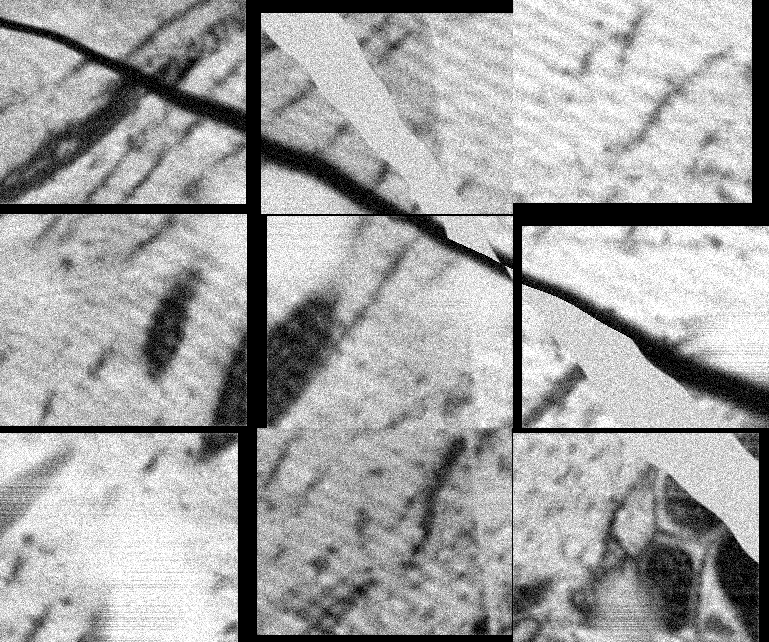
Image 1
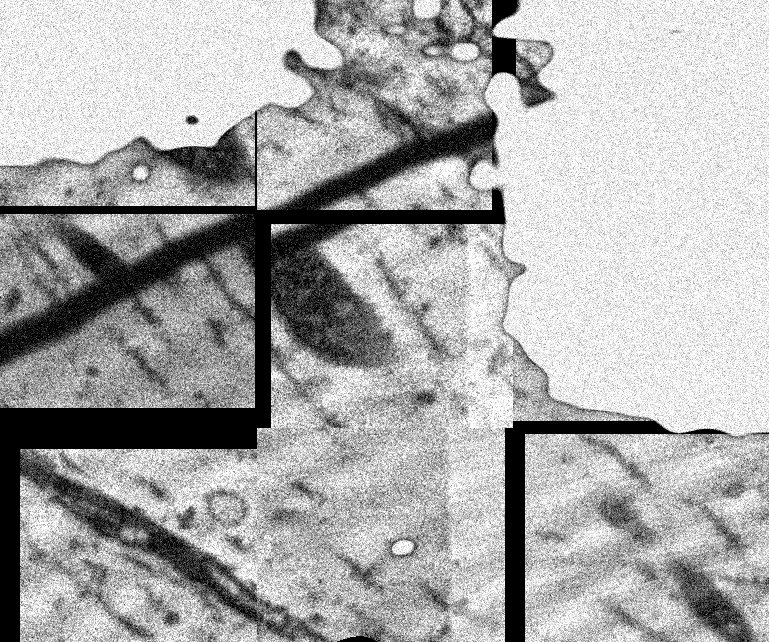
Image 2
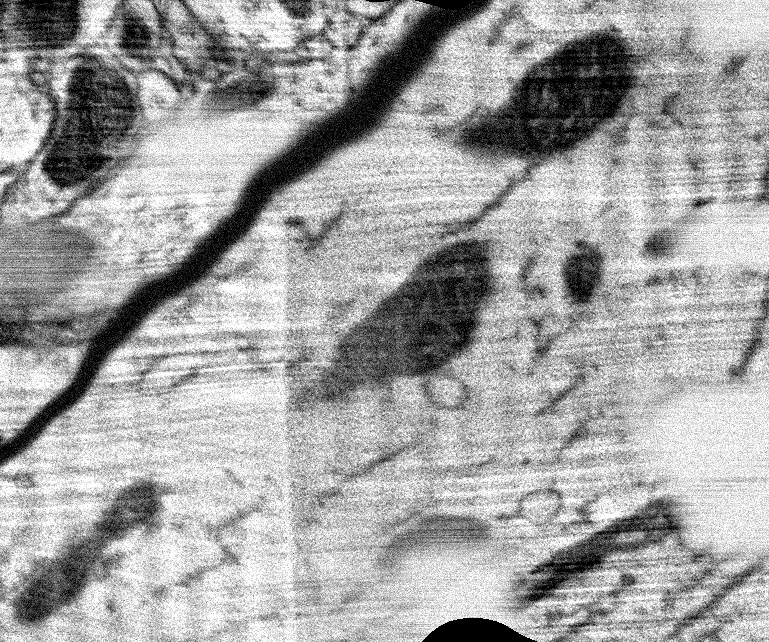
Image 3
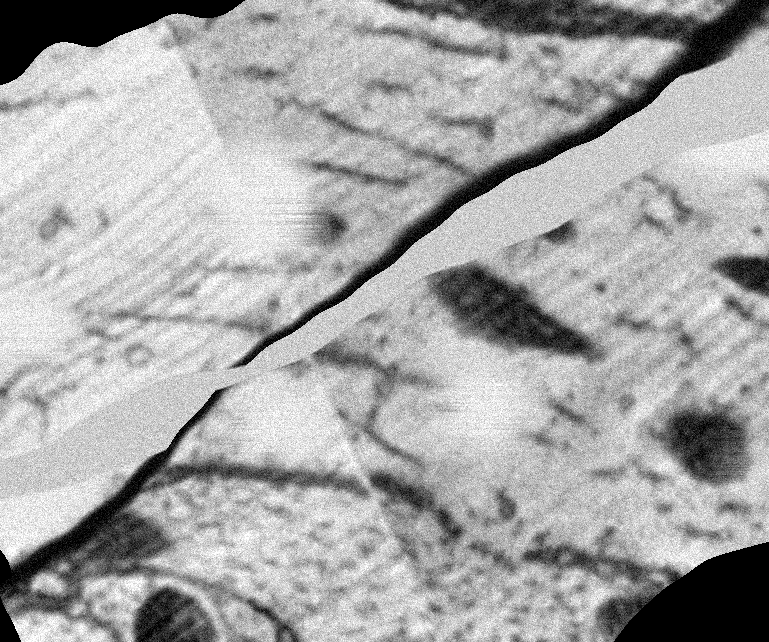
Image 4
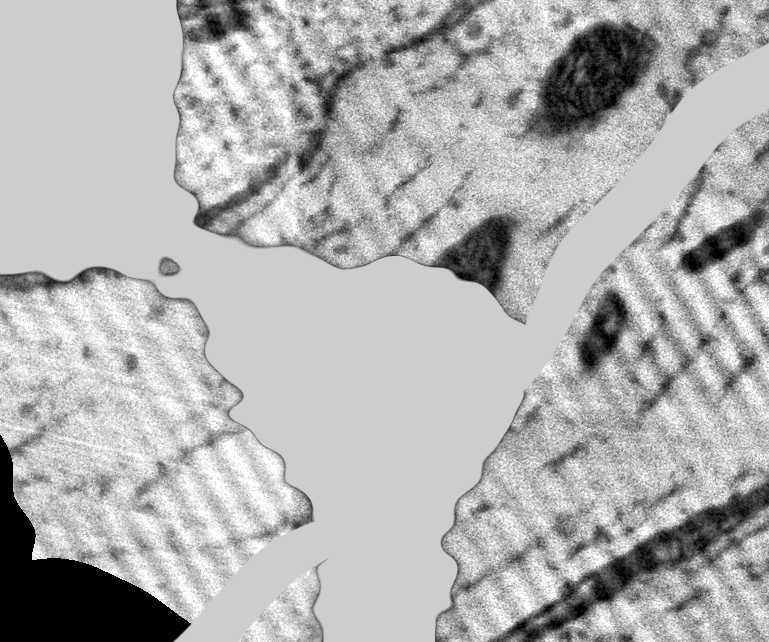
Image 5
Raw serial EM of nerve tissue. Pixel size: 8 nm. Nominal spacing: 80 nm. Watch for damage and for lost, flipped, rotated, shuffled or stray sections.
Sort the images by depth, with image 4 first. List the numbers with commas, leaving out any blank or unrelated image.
4, 1, 5, 2, 3

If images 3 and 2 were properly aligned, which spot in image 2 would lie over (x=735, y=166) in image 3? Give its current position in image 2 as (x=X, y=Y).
(x=34, y=188)

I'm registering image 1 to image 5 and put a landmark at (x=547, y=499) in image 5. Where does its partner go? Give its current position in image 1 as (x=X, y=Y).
(x=197, y=157)

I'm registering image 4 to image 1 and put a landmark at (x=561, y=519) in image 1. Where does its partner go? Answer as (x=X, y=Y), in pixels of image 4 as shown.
(x=317, y=597)

